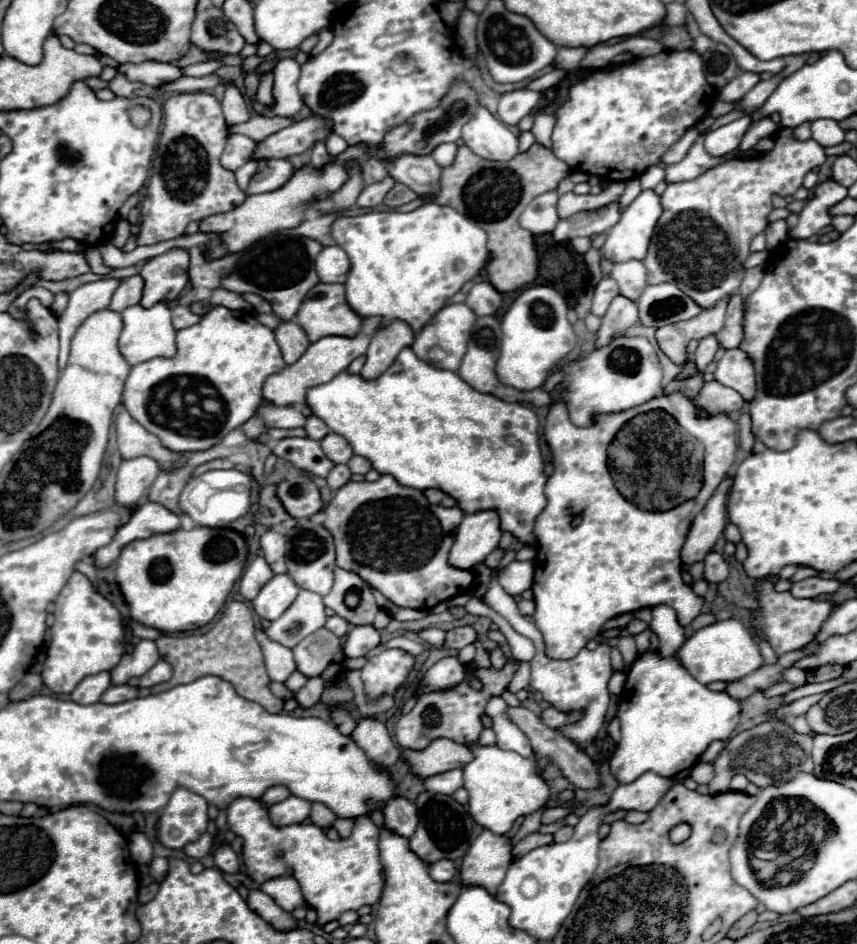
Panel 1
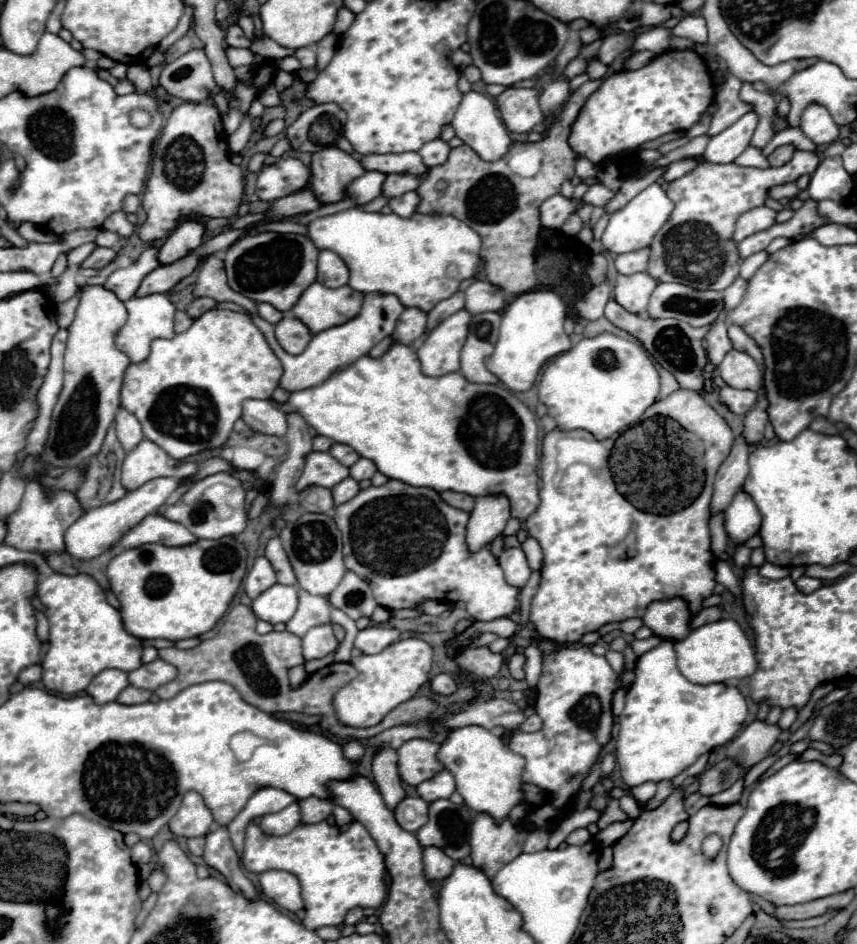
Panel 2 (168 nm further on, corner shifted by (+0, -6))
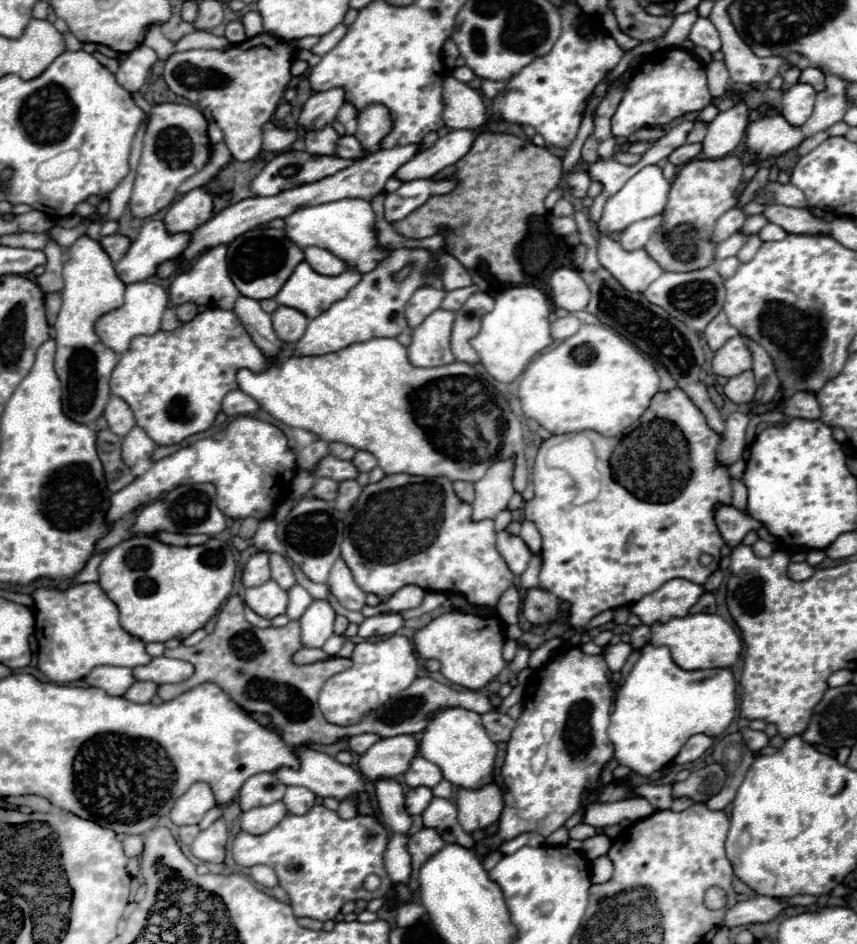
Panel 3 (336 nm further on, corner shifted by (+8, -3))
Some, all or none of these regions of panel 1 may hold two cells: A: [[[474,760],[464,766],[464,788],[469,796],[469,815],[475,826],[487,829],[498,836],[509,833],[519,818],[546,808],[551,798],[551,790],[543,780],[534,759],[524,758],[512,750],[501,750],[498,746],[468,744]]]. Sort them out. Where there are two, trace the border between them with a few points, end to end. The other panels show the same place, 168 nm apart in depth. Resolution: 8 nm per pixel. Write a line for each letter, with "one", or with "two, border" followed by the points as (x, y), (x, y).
A: one

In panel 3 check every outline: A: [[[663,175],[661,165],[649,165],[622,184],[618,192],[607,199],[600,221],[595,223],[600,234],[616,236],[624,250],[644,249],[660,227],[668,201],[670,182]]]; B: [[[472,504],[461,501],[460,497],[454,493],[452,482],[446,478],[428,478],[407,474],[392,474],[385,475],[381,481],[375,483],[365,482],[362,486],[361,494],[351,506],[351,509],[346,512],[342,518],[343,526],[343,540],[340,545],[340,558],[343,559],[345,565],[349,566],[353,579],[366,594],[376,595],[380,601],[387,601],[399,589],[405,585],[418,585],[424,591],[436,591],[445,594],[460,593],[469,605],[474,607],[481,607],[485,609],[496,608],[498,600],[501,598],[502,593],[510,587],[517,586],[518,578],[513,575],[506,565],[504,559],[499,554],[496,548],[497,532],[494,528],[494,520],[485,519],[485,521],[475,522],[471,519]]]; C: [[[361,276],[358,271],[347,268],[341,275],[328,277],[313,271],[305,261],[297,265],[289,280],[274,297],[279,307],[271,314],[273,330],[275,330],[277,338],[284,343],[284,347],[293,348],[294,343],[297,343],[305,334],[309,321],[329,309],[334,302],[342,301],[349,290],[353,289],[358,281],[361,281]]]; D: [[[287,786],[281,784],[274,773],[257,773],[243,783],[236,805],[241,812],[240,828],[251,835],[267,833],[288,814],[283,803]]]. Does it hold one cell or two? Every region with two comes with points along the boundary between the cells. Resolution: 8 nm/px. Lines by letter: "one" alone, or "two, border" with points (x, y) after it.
A: two, border (661, 214), (636, 220), (616, 236)
B: one
C: two, border (279, 306), (287, 305), (296, 308), (310, 319)
D: two, border (281, 800), (263, 806), (254, 806), (241, 812)

